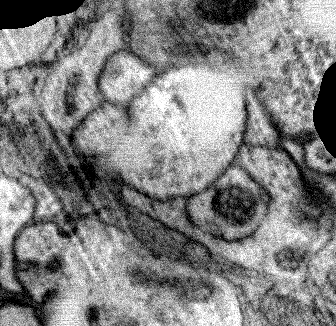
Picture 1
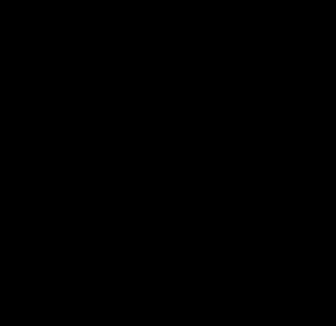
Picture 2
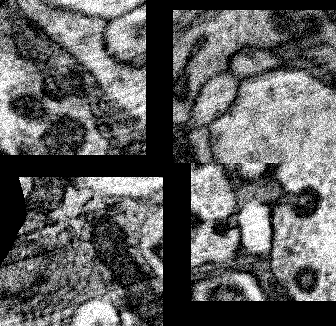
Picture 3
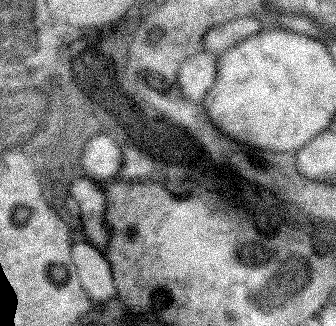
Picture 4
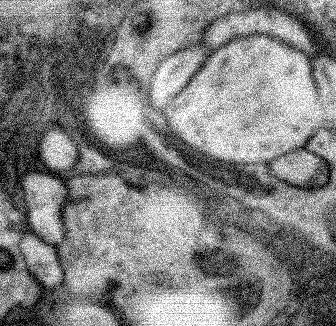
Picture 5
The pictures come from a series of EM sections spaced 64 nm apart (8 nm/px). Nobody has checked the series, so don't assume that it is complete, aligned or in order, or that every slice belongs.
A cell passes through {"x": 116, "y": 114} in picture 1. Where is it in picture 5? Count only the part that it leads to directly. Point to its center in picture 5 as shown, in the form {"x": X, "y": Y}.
{"x": 174, "y": 74}

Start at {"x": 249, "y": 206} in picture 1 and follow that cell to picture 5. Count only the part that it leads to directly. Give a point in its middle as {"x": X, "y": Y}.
{"x": 302, "y": 168}

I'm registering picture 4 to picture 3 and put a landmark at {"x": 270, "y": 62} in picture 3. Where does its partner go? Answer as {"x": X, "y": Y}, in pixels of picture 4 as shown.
{"x": 238, "y": 30}

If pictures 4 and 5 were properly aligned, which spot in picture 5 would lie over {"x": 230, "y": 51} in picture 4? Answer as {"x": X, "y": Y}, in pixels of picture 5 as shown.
{"x": 216, "y": 47}

